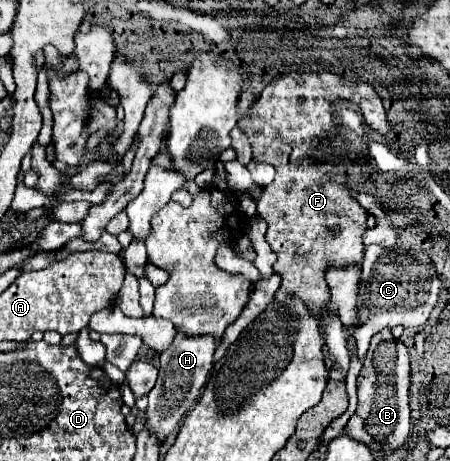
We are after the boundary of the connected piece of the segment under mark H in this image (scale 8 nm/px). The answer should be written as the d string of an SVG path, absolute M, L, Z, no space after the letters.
M177 331L173 345L159 355L159 379L151 393L147 395L149 405L145 411L145 429L157 437L159 445L163 445L167 437L179 427L181 419L191 411L197 397L201 395L201 389L213 367L213 353L215 353L213 337L209 335L187 337L185 333Z

